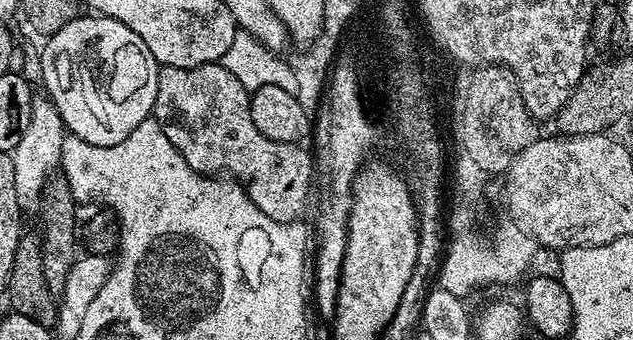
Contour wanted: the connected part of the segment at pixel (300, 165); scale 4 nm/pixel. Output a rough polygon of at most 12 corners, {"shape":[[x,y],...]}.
{"shape":[[222,62],[160,67],[154,119],[194,172],[300,219],[316,161],[265,138]]}

